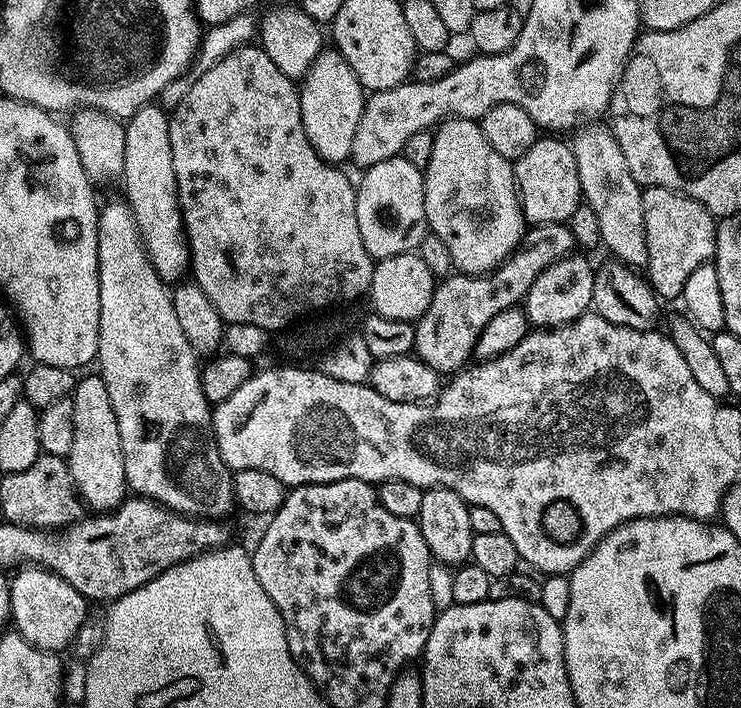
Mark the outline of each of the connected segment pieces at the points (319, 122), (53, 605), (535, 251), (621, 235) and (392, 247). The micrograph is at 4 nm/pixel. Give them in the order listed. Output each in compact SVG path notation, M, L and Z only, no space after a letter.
M335 50L321 52L319 59L304 76L299 89L302 126L306 130L310 146L314 146L314 150L328 165L343 165L343 160L347 161L352 154L354 136L364 109L366 90L358 82L354 70L350 70L346 58L342 58L342 54Z
M26 566L16 577L10 580L10 593L12 596L12 614L10 617L15 631L19 632L25 640L32 643L35 648L53 654L63 653L63 648L75 639L79 628L84 623L84 595L70 582L60 576L55 576L46 568L39 566Z
M567 223L542 224L538 232L540 236L534 237L528 248L521 247L512 252L499 267L487 274L452 274L437 283L432 305L415 325L414 352L419 359L425 360L435 372L441 374L452 374L461 369L466 362L464 359L473 355L476 339L486 322L490 322L490 318L502 310L517 307L527 296L530 286L534 286L534 278L538 278L542 270L564 256L573 255L578 243Z
M592 130L581 131L577 135L581 136L572 144L572 153L578 166L578 178L580 179L583 199L592 207L594 214L598 214L598 230L603 247L605 249L608 247L616 255L613 257L619 263L627 265L628 268L632 270L643 269L647 265L648 255L646 254L646 226L642 210L642 202L644 201L642 185L634 178L634 174L630 174L630 166L626 166L626 154L622 154L616 137L612 135L611 131L588 131Z
M401 154L363 169L362 175L356 188L358 230L362 230L362 242L366 242L366 250L373 261L416 252L430 232L424 205L423 171L414 166L414 162L406 162Z

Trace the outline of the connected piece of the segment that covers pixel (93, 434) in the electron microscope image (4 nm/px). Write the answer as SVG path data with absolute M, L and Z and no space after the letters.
M81 375L76 382L76 391L70 399L74 402L74 446L66 457L70 472L74 474L76 488L89 509L100 514L107 514L120 507L129 495L128 479L124 469L122 438L118 434L118 418L114 416L114 406L110 404L110 390L106 388L104 377Z

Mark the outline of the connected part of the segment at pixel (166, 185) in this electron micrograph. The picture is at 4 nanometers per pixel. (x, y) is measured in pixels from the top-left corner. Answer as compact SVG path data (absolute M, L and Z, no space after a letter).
M146 102L124 124L124 190L127 201L136 215L136 224L144 238L144 249L148 251L150 262L161 280L170 282L179 279L183 272L190 268L190 257L186 247L186 238L182 233L180 209L176 203L176 179L174 178L174 158L170 154L170 130L168 129L169 113L163 112L156 102Z

